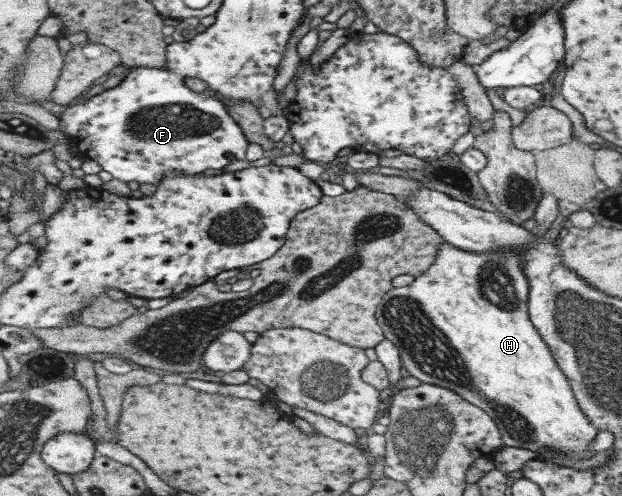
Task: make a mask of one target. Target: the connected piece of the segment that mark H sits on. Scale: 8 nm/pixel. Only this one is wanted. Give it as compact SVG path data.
M444 243L438 249L438 257L436 263L430 269L426 269L422 275L416 276L410 285L402 288L394 288L385 295L384 301L378 306L377 318L378 323L385 330L385 336L398 348L400 361L402 363L403 372L416 377L424 383L432 383L433 385L450 389L463 399L469 400L470 403L480 407L483 411L489 413L494 421L501 428L501 433L507 447L518 447L519 449L528 449L534 452L540 452L544 448L556 448L560 454L566 454L568 459L576 459L576 461L586 461L592 459L596 455L596 451L592 449L592 443L596 439L596 435L600 433L598 427L592 424L587 418L586 413L580 408L577 395L568 380L568 376L558 366L557 359L554 358L553 351L550 350L549 344L542 338L541 332L534 326L534 322L530 319L529 297L530 297L530 279L526 275L526 265L522 261L522 251L494 251L494 253L474 253L474 251L464 251L460 247L454 247L450 243Z

